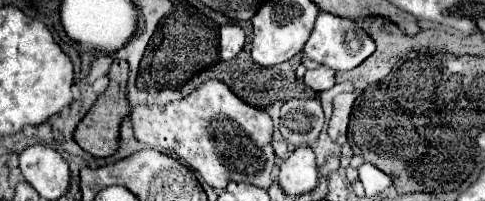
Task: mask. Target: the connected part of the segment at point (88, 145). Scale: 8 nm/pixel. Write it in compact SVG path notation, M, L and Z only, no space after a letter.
M113 60L111 70L109 70L109 86L103 94L99 94L99 98L95 100L95 104L91 106L91 110L87 112L87 116L79 122L79 126L73 132L75 142L89 154L93 156L111 156L117 150L117 140L119 140L119 122L129 114L131 106L127 102L125 96L125 86L127 86L127 76L129 76L129 64L125 60Z

